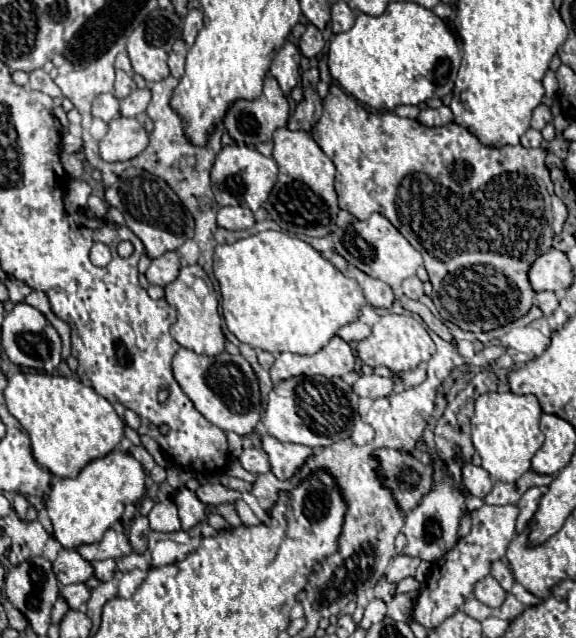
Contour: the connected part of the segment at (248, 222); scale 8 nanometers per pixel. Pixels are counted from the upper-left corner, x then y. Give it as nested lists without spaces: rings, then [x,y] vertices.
[[[225,206],[217,212],[217,224],[225,230],[249,230],[253,228],[253,212],[245,206]]]

